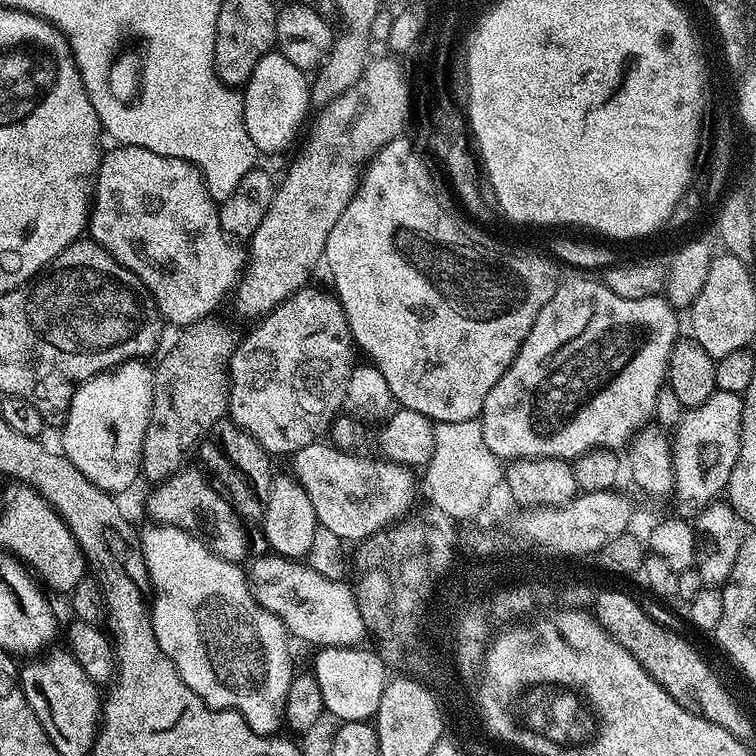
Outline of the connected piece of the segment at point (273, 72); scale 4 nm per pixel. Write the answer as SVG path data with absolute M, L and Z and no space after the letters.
M278 50L259 60L244 86L243 124L259 153L274 154L286 149L294 140L310 106L307 73Z

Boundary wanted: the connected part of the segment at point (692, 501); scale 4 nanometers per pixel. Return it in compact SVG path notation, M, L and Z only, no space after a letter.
M716 390L696 408L687 409L674 429L674 461L676 504L684 512L695 514L711 504L727 489L728 479L740 453L740 422L742 420L741 397L735 392Z

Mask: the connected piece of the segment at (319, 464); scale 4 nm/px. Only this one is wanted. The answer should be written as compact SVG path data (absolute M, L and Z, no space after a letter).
M317 442L311 444L310 446L302 446L302 450L298 450L291 457L292 464L296 467L294 470L294 477L297 482L299 482L304 490L306 490L307 497L310 498L311 505L314 506L314 514L316 515L319 527L325 528L326 530L332 531L334 534L338 534L338 538L341 542L348 542L348 540L353 540L353 542L359 542L366 539L367 536L372 536L375 532L381 532L384 528L389 528L391 524L395 524L397 520L404 519L405 516L409 515L413 511L414 505L412 503L416 500L416 490L418 494L418 480L416 480L412 475L414 475L413 469L406 464L396 463L387 458L379 458L380 460L375 460L372 456L355 456L351 450L345 450L343 447L335 447L331 443Z

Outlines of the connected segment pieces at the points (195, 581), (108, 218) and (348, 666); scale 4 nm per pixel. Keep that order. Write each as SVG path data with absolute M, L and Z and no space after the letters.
M151 526L145 532L142 532L140 549L144 551L144 561L148 567L146 580L152 583L152 592L150 588L150 607L152 610L152 625L154 626L154 638L158 638L158 646L162 646L162 650L166 654L166 658L170 658L170 662L174 662L174 666L178 670L178 674L186 682L186 686L190 686L190 690L194 690L194 694L202 697L205 704L209 704L211 708L231 708L233 712L242 714L242 718L250 726L250 730L254 730L260 736L273 737L281 731L282 721L284 720L284 703L286 702L286 690L290 686L294 669L292 669L292 656L288 653L287 640L290 640L290 633L274 614L270 614L270 610L266 610L254 598L250 587L249 577L246 575L245 569L240 564L231 564L229 560L223 560L217 556L213 556L209 548L205 547L195 536L182 532L177 528L169 528L167 526Z
M122 144L112 146L112 149L105 151L100 157L100 168L96 172L96 183L94 185L94 195L92 197L92 207L90 209L90 219L87 226L91 239L101 244L114 259L126 265L138 279L148 288L148 293L156 299L156 309L160 311L161 317L168 320L175 326L187 326L199 320L211 317L212 312L224 300L224 295L231 293L235 289L245 267L246 252L239 248L239 243L233 242L220 225L219 207L217 201L213 200L208 192L208 185L204 182L204 177L200 169L196 168L189 160L179 160L173 156L159 156L145 148Z
M364 646L350 648L320 648L316 656L314 675L322 690L325 709L333 712L340 721L371 721L375 717L378 706L382 702L382 694L386 683L386 667L375 651L367 652Z

